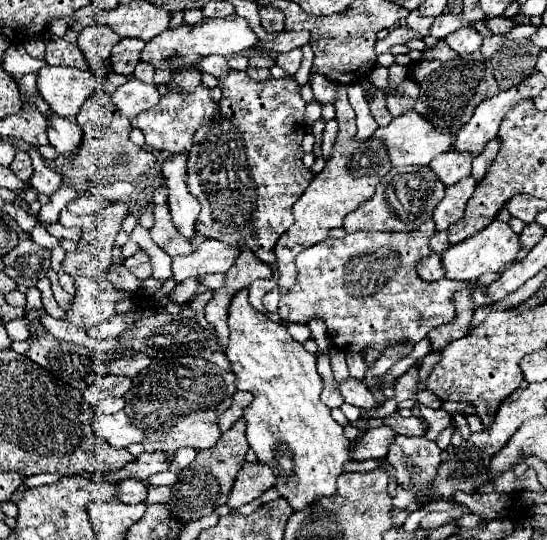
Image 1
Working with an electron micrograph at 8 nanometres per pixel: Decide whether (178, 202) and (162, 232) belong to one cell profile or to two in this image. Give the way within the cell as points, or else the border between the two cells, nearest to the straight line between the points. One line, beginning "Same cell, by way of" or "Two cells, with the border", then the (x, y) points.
Two cells, with the border (164, 184), (167, 187), (167, 205), (171, 214), (171, 221), (184, 236), (187, 236), (187, 239), (191, 240)

